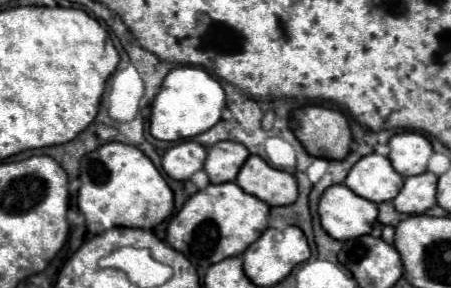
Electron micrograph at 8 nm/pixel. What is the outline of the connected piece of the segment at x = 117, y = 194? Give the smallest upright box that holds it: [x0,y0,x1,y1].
[79,141,173,235]

